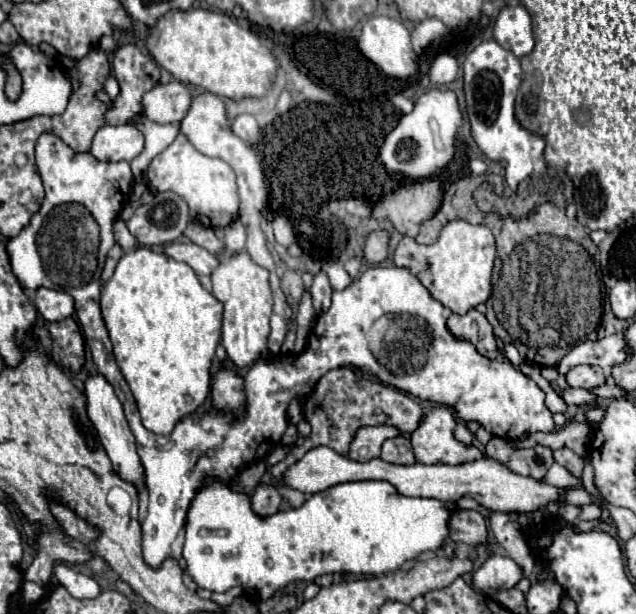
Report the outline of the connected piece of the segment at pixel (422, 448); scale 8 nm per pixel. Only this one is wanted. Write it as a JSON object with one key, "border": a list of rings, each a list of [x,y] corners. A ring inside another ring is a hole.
{"border":[[[435,406],[427,414],[423,414],[421,424],[411,432],[411,446],[413,446],[413,454],[415,454],[417,462],[455,466],[455,464],[461,464],[461,462],[477,460],[477,458],[469,458],[469,450],[461,442],[455,440],[453,428],[455,428],[455,418],[453,418],[453,412],[447,406]]]}

